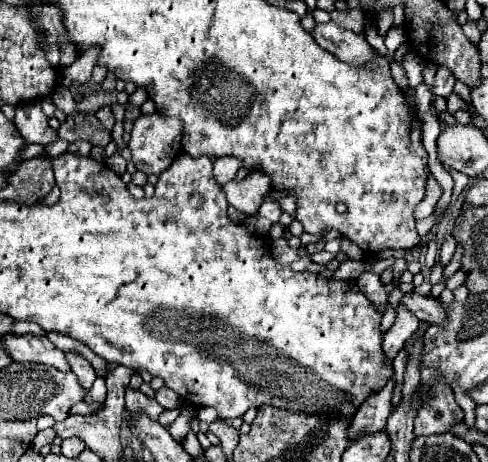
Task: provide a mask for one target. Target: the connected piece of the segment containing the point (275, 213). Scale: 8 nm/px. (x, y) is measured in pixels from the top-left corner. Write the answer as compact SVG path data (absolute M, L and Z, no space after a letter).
M268 199L268 201L262 203L258 215L270 219L272 223L278 223L278 219L280 219L280 215L282 215L282 207L280 207L280 203L278 203L276 199Z

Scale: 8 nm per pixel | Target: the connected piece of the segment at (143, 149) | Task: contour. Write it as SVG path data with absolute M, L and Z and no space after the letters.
M160 113L140 115L130 135L128 147L132 151L132 161L136 169L146 175L160 175L170 167L172 159L182 153L180 139L184 133L180 119Z

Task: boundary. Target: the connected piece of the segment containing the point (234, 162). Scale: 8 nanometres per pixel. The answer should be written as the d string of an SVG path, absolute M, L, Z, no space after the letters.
M218 157L218 159L214 159L214 177L222 185L232 181L240 169L242 169L240 159L234 159L234 157Z

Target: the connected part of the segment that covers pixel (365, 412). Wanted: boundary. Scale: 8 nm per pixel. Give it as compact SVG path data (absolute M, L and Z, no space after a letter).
M388 379L388 383L376 395L370 395L360 405L360 411L356 413L356 417L348 429L348 439L358 439L362 429L366 429L366 433L376 433L376 431L384 429L384 423L392 409L390 399L392 399L394 385L396 385L396 381Z

